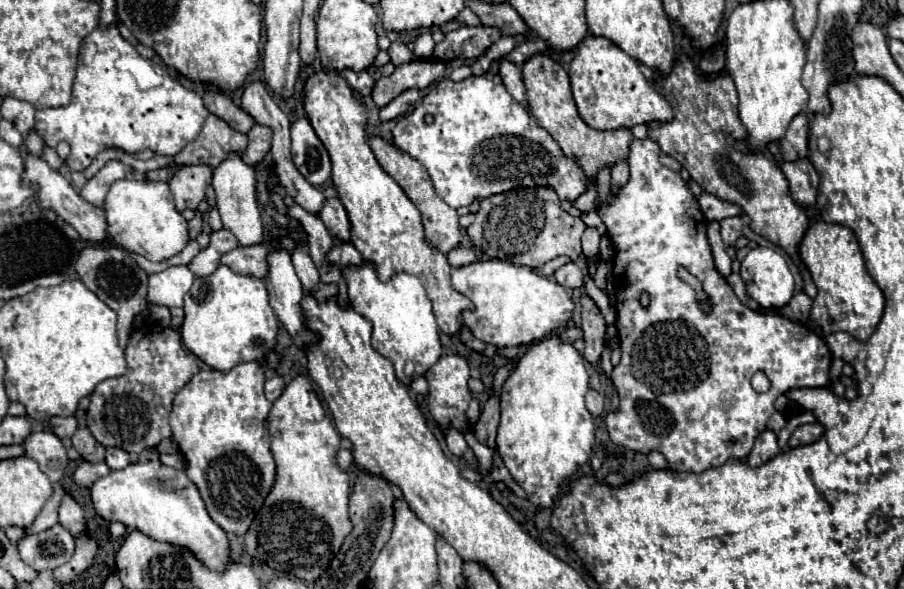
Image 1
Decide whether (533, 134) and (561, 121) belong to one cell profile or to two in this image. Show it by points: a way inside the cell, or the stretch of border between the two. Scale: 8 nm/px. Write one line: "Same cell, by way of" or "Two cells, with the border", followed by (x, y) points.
Two cells, with the border (529, 110), (532, 117), (558, 143), (564, 155), (573, 159), (574, 163), (581, 167), (586, 176), (586, 190), (574, 202)

